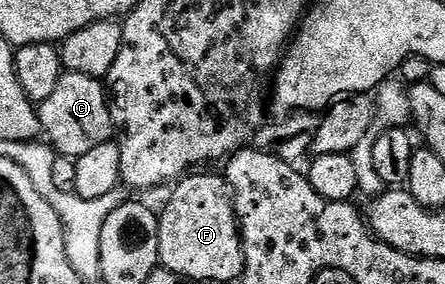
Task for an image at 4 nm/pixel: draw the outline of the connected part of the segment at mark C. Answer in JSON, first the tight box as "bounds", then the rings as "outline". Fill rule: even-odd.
{"bounds":[37,73,112,160],"outline":[[[63,73],[52,96],[37,107],[38,125],[45,141],[63,158],[77,160],[112,138],[112,102],[99,79],[83,74]]]}

